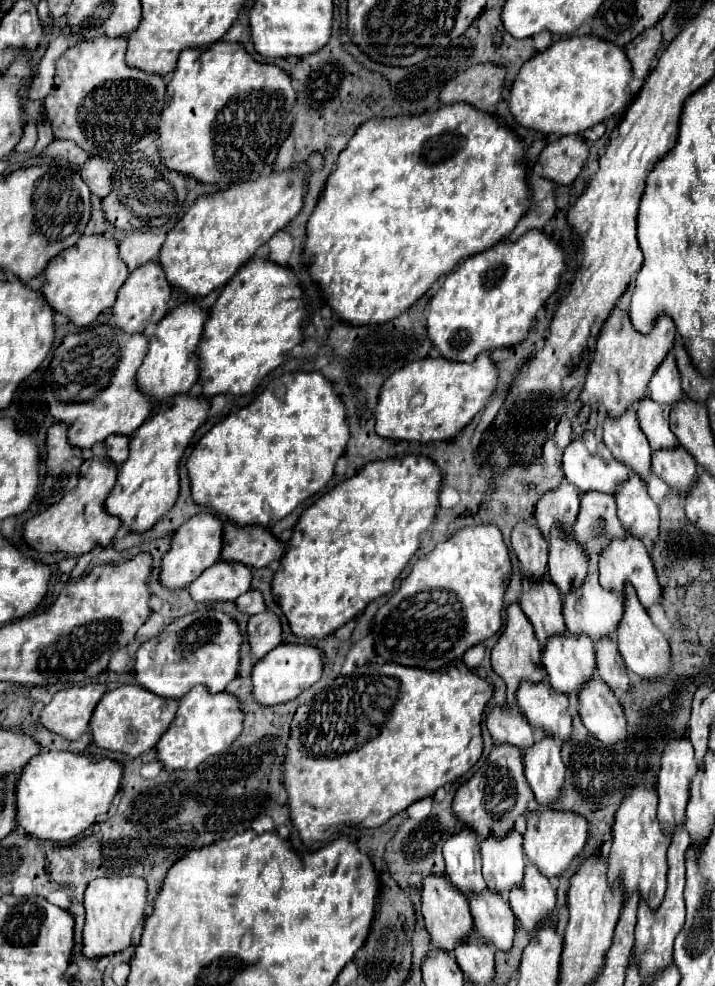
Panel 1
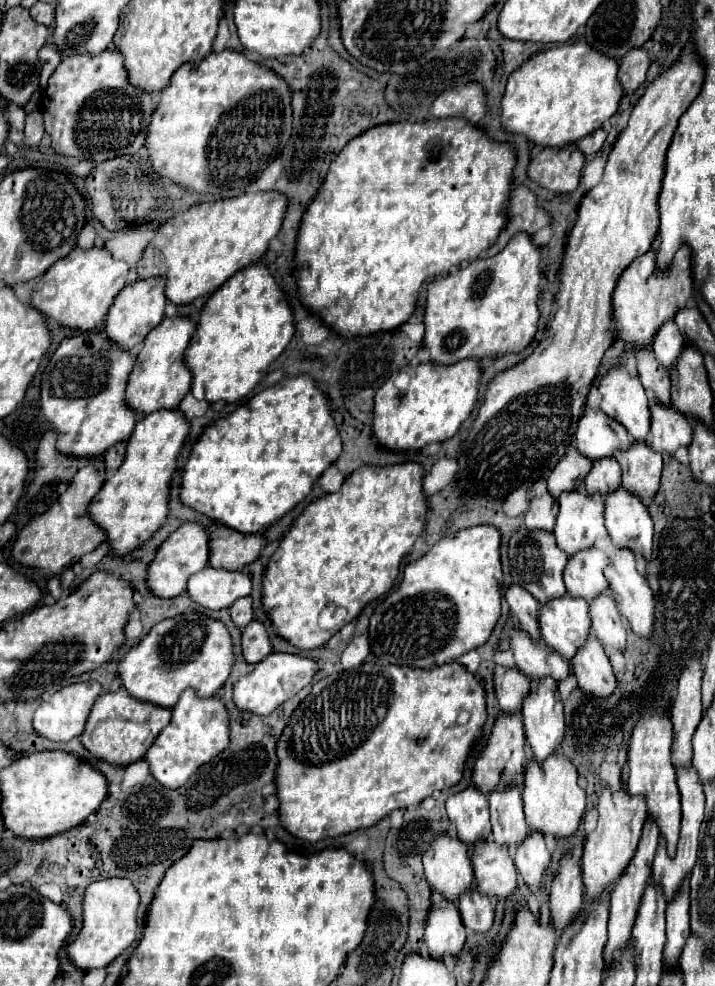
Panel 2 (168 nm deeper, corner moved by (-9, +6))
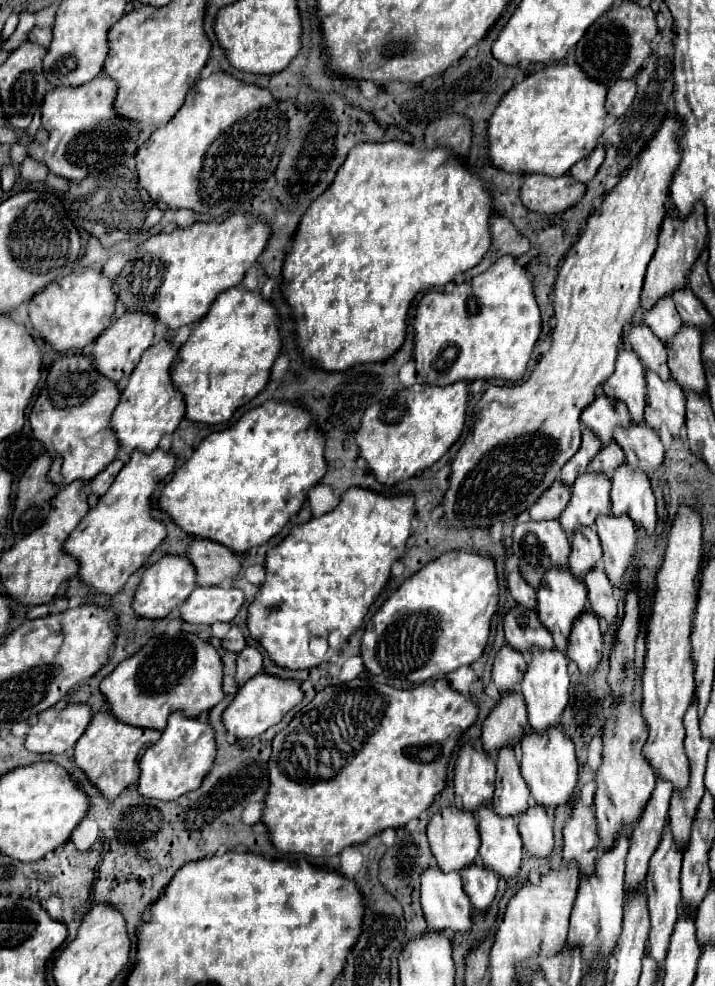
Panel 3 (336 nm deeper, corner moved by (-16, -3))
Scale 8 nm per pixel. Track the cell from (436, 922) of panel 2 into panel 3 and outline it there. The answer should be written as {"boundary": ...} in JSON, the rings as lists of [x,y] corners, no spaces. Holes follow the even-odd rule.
{"boundary":[[[436,865],[428,867],[424,871],[424,877],[422,877],[422,909],[424,909],[424,917],[426,917],[426,923],[432,931],[438,931],[438,933],[446,933],[450,937],[454,935],[460,935],[460,933],[468,933],[470,927],[472,927],[472,907],[468,905],[468,897],[464,897],[464,891],[462,891],[462,881],[460,881],[460,875],[458,873],[440,873],[436,869]]]}

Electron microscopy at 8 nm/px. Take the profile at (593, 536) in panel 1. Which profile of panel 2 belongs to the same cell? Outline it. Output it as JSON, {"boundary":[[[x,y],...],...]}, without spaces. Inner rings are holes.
{"boundary":[[[605,456],[605,460],[597,460],[589,476],[585,478],[585,486],[589,494],[599,492],[605,496],[607,492],[613,492],[619,484],[621,484],[621,466],[613,456]]]}

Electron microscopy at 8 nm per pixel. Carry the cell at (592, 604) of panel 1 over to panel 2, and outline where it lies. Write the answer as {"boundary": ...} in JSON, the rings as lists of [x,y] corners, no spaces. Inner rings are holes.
{"boundary":[[[589,548],[589,552],[577,552],[569,558],[565,566],[565,586],[575,598],[593,600],[599,594],[609,594],[609,584],[603,574],[609,558],[599,548]]]}

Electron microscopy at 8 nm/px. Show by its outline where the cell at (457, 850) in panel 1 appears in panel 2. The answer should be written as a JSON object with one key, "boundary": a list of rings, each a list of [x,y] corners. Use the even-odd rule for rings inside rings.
{"boundary":[[[467,786],[465,790],[449,796],[447,814],[457,828],[457,838],[463,840],[469,848],[473,848],[475,842],[491,836],[489,800],[487,794],[475,786]]]}

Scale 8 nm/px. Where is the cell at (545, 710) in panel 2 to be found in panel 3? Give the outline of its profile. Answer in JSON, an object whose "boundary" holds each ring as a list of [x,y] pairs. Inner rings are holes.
{"boundary":[[[536,649],[536,653],[532,653],[532,661],[528,665],[528,673],[524,675],[524,681],[520,683],[520,691],[524,695],[526,707],[528,707],[528,723],[532,725],[532,729],[536,733],[544,733],[552,727],[560,725],[562,713],[568,707],[568,659],[564,653],[552,649],[552,653],[540,653],[540,649]]]}

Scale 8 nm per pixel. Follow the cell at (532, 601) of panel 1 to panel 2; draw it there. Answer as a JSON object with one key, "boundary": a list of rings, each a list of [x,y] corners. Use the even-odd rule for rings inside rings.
{"boundary":[[[519,526],[517,532],[513,532],[509,540],[509,564],[511,564],[511,576],[513,582],[531,592],[541,604],[545,604],[551,598],[563,596],[565,594],[565,584],[563,584],[563,568],[567,564],[565,552],[561,552],[553,540],[551,532],[541,532],[541,530],[529,530],[525,526]]]}

